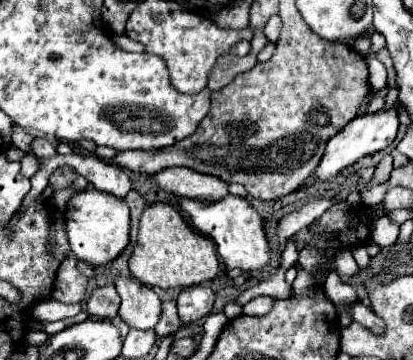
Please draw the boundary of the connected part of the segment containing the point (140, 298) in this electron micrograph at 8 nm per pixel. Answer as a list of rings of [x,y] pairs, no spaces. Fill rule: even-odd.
[[[115,275],[115,289],[119,293],[121,309],[119,315],[129,327],[153,329],[159,321],[161,301],[151,287],[123,275]]]

